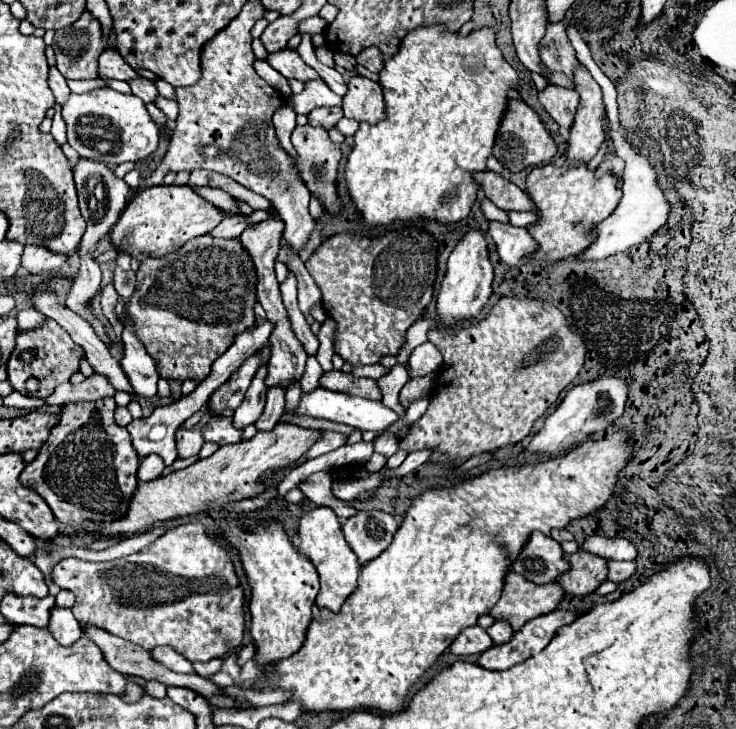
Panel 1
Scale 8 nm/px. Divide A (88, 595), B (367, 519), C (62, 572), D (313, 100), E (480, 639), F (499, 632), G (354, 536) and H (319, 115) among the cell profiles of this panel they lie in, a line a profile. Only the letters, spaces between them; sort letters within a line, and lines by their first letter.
A C
B G
D
E
F
H

